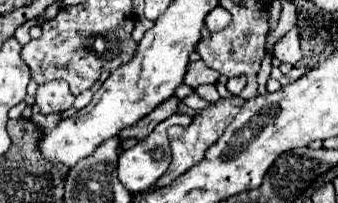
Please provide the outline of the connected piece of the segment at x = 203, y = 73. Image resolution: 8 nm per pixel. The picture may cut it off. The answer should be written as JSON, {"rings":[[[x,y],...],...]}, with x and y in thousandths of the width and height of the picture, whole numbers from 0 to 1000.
{"rings":[[[592,291],[592,300],[574,300],[574,310],[556,320],[556,360],[550,360],[544,409],[562,419],[562,429],[586,429],[586,419],[604,419],[604,409],[639,409],[645,379],[651,379],[651,360],[609,330],[609,310]]]}

